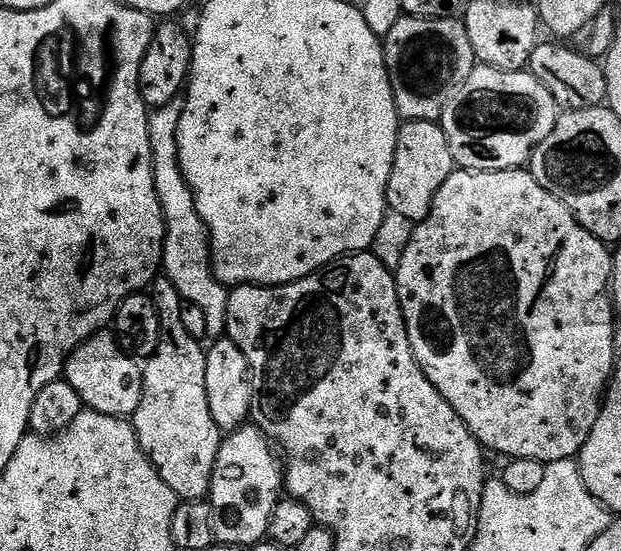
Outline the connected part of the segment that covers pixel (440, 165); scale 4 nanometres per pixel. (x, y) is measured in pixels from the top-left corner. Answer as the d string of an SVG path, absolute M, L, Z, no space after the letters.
M410 120L402 123L395 146L395 166L391 166L391 182L387 182L385 202L388 211L403 214L403 218L414 222L425 220L427 214L431 214L431 206L435 202L435 194L439 194L439 186L447 182L454 170L451 142L447 142L447 134L440 123L432 120Z

